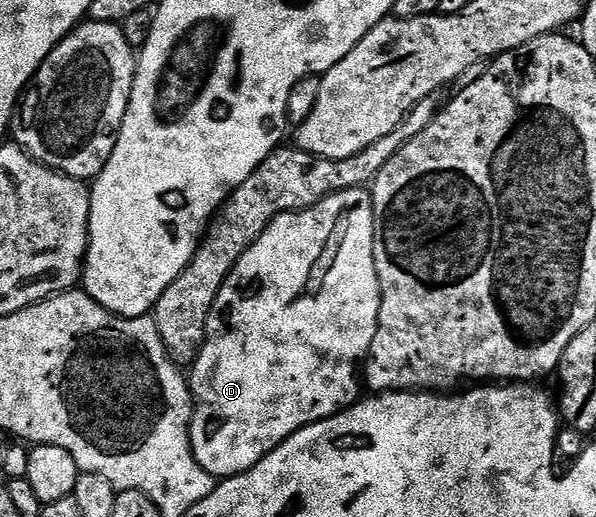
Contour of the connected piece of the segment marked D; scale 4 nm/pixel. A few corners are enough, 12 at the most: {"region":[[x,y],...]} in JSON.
{"region":[[373,199],[288,210],[187,378],[217,480],[349,409],[375,340]]}

